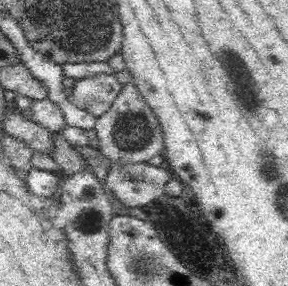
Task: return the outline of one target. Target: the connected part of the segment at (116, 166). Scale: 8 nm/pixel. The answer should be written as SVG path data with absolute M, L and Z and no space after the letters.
M147 161L138 163L111 162L105 188L111 190L117 200L131 208L147 206L167 192L174 173L165 166L153 166Z

